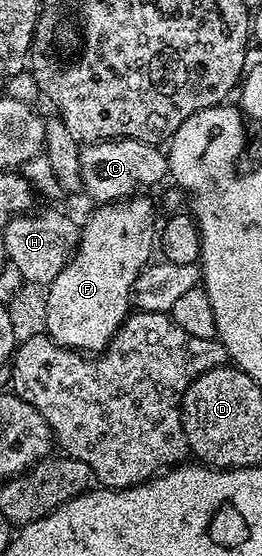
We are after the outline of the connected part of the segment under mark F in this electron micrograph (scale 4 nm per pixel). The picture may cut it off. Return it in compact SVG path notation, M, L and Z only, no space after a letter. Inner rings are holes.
M129 197L118 202L95 206L95 211L81 224L77 251L60 270L59 275L48 284L46 297L45 334L61 347L83 353L101 353L112 341L122 322L132 311L134 282L151 262L150 250L156 247L156 223L154 227L154 203L150 199Z

